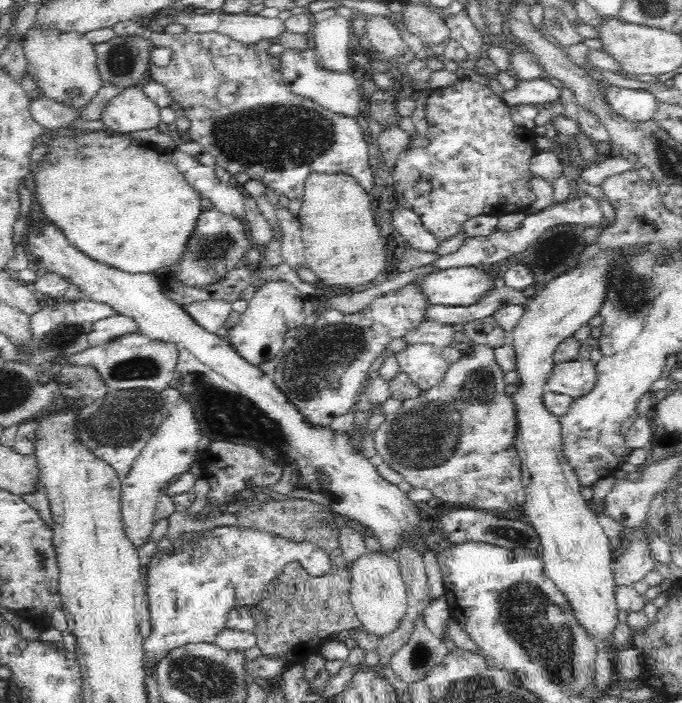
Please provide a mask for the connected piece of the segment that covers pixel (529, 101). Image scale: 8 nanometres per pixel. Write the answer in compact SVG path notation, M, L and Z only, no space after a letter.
M544 77L530 82L517 80L516 90L506 90L502 97L510 107L520 104L541 107L556 104L560 100L560 92L547 77Z

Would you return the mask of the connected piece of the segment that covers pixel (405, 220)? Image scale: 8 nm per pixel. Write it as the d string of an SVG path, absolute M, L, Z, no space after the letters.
M398 208L394 212L392 220L394 220L394 227L410 241L412 248L424 252L434 252L440 246L440 239L426 229L420 215L416 214L412 209Z

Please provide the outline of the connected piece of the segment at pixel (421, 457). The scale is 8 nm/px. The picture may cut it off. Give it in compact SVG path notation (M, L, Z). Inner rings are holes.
M474 345L467 353L462 355L460 360L451 364L447 374L440 385L437 385L426 392L421 392L416 398L408 399L401 403L401 406L393 413L386 415L386 420L372 434L375 448L379 457L388 463L390 467L404 475L404 480L412 487L427 488L436 498L440 498L446 504L460 503L468 508L488 511L488 510L512 510L525 502L524 485L522 485L522 461L520 461L519 450L517 450L518 429L518 407L514 401L514 394L506 392L506 382L504 382L504 370L499 366L495 358L495 350L490 346Z

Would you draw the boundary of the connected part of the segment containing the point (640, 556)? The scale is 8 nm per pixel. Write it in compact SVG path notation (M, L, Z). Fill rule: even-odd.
M634 528L627 534L630 544L620 559L613 562L613 575L618 587L634 589L652 568L654 557L648 543L648 531L643 528Z

